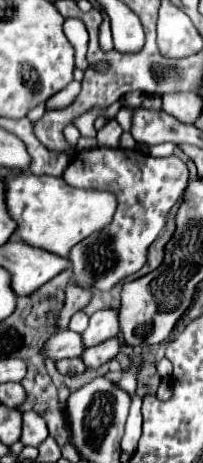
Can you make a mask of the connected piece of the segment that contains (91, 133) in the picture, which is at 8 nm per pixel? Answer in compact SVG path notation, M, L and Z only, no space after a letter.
M87 112L83 116L79 116L75 120L75 126L79 128L79 132L87 138L95 138L95 128L93 128L93 112Z

